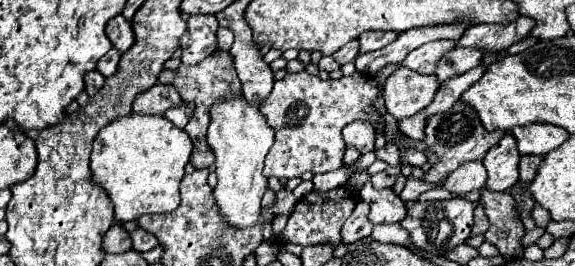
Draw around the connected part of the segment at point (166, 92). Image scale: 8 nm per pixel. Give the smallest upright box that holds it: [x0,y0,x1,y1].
[133,83,181,115]

